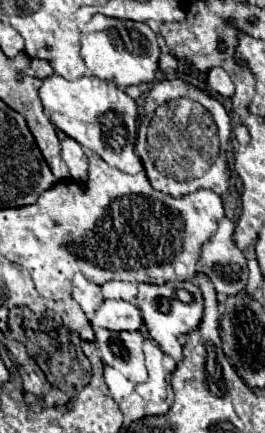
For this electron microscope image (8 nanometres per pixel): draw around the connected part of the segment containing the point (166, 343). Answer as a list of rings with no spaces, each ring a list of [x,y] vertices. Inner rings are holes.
[[[167,282],[163,286],[155,286],[155,284],[139,284],[139,294],[137,294],[137,306],[143,314],[143,322],[145,328],[149,332],[149,336],[163,348],[165,354],[173,356],[175,362],[181,360],[181,344],[179,344],[179,336],[181,334],[189,334],[191,330],[195,330],[201,322],[203,316],[203,296],[201,290],[193,284],[193,282]],[[185,288],[187,292],[191,292],[193,300],[189,304],[183,304],[175,298],[175,290]]]

